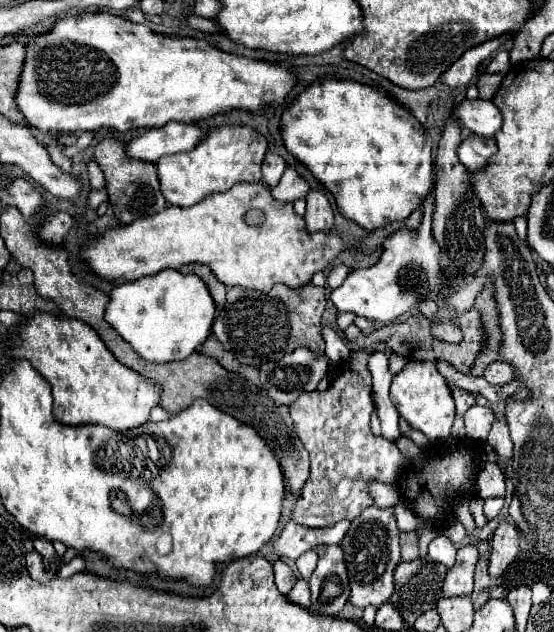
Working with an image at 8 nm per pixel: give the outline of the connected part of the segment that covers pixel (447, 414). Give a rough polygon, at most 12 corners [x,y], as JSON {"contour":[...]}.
{"contour":[[410,361],[390,399],[430,441],[450,435],[456,407],[434,361]]}

